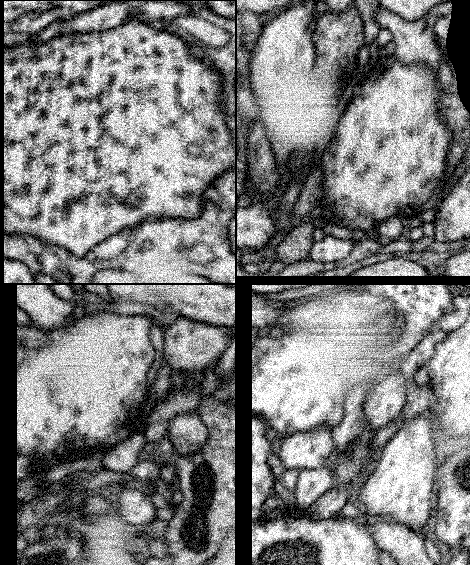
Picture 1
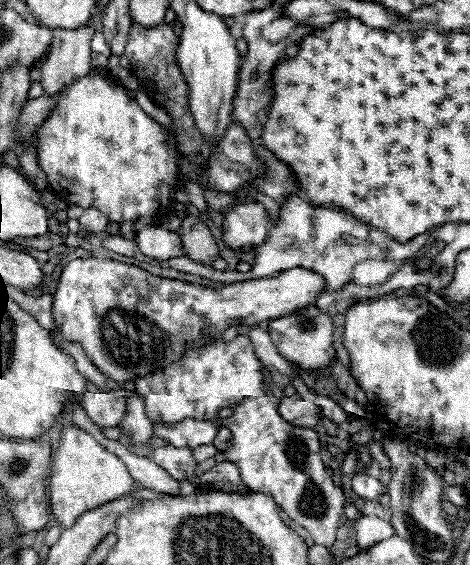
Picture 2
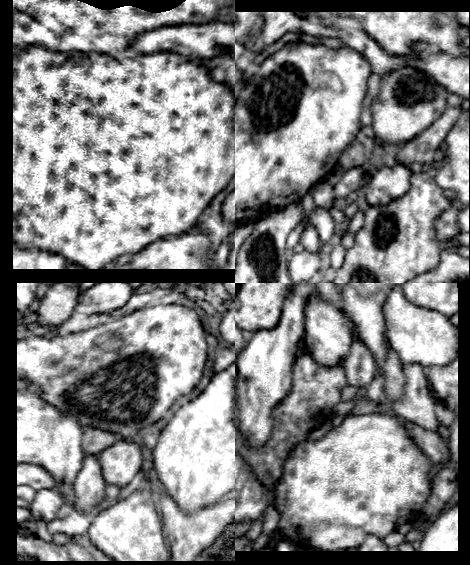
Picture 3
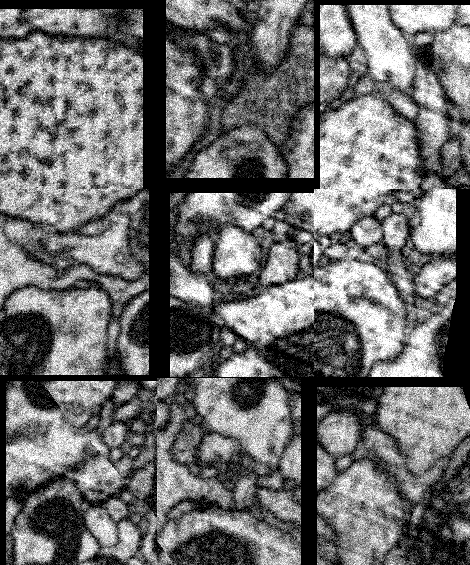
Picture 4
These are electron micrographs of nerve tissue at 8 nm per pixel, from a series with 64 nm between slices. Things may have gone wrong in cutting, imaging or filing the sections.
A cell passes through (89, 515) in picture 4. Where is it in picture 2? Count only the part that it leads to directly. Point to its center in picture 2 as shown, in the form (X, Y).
(365, 487)

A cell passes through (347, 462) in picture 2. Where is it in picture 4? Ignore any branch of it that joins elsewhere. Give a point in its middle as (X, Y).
(105, 476)

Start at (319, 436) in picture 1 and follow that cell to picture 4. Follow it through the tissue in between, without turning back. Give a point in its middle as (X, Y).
(214, 448)

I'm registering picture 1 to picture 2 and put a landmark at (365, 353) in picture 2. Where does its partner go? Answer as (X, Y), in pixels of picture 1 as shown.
(131, 367)

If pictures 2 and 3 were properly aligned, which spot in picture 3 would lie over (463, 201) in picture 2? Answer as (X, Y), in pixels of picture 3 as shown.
(32, 228)

